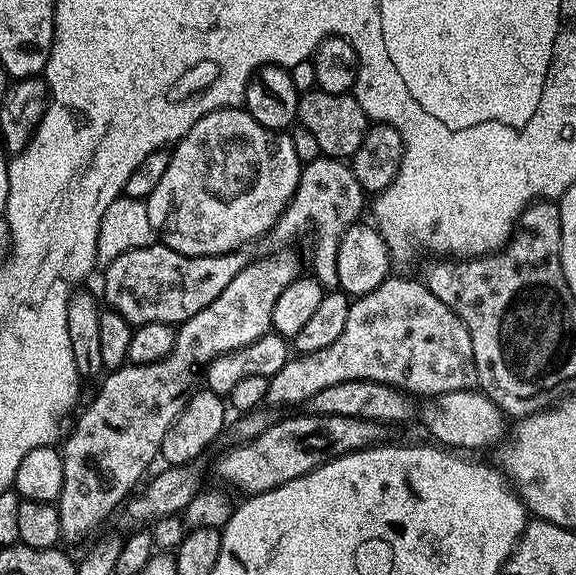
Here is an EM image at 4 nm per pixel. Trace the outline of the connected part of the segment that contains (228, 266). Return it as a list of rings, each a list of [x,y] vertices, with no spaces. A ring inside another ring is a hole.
[[[155,242],[146,248],[137,248],[128,254],[120,254],[116,262],[112,262],[104,270],[106,276],[106,300],[115,311],[121,313],[131,326],[139,324],[169,324],[180,326],[190,320],[200,310],[204,310],[222,293],[224,286],[244,270],[248,263],[245,251],[235,250],[222,256],[185,256],[172,250],[165,242]]]

